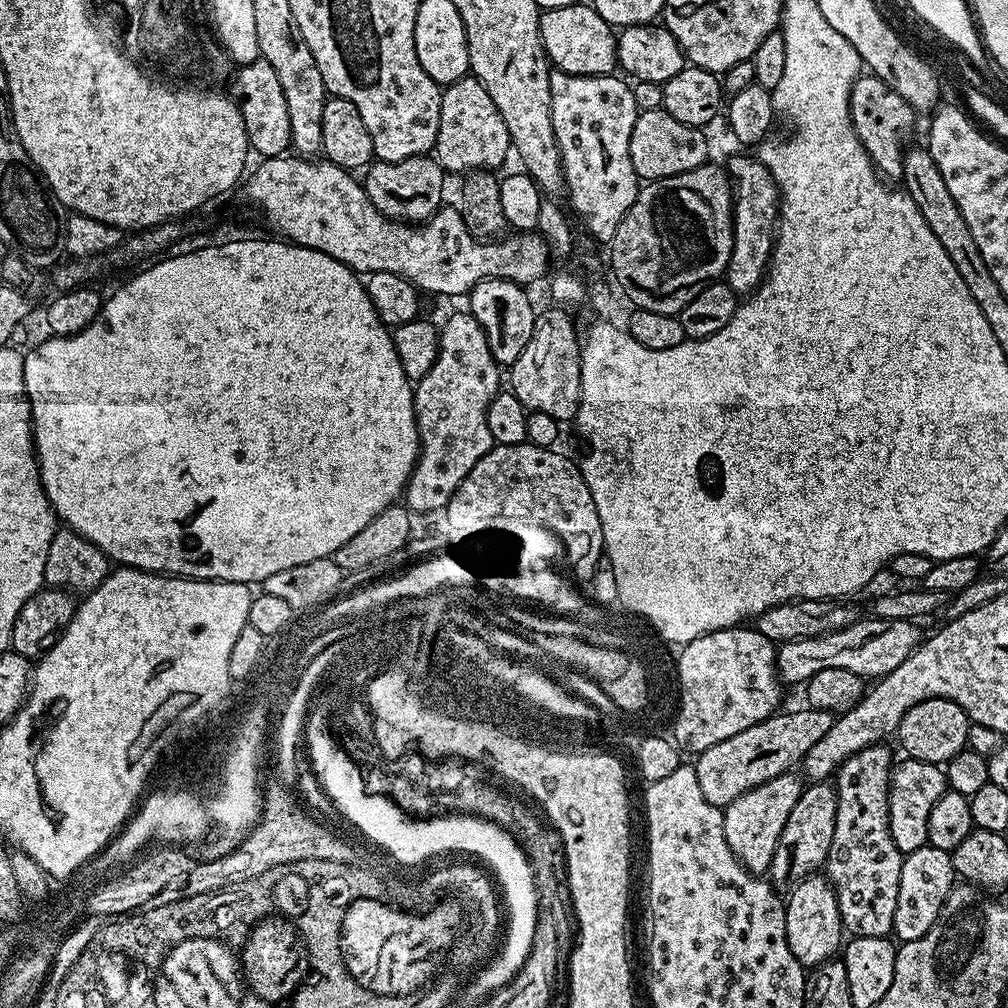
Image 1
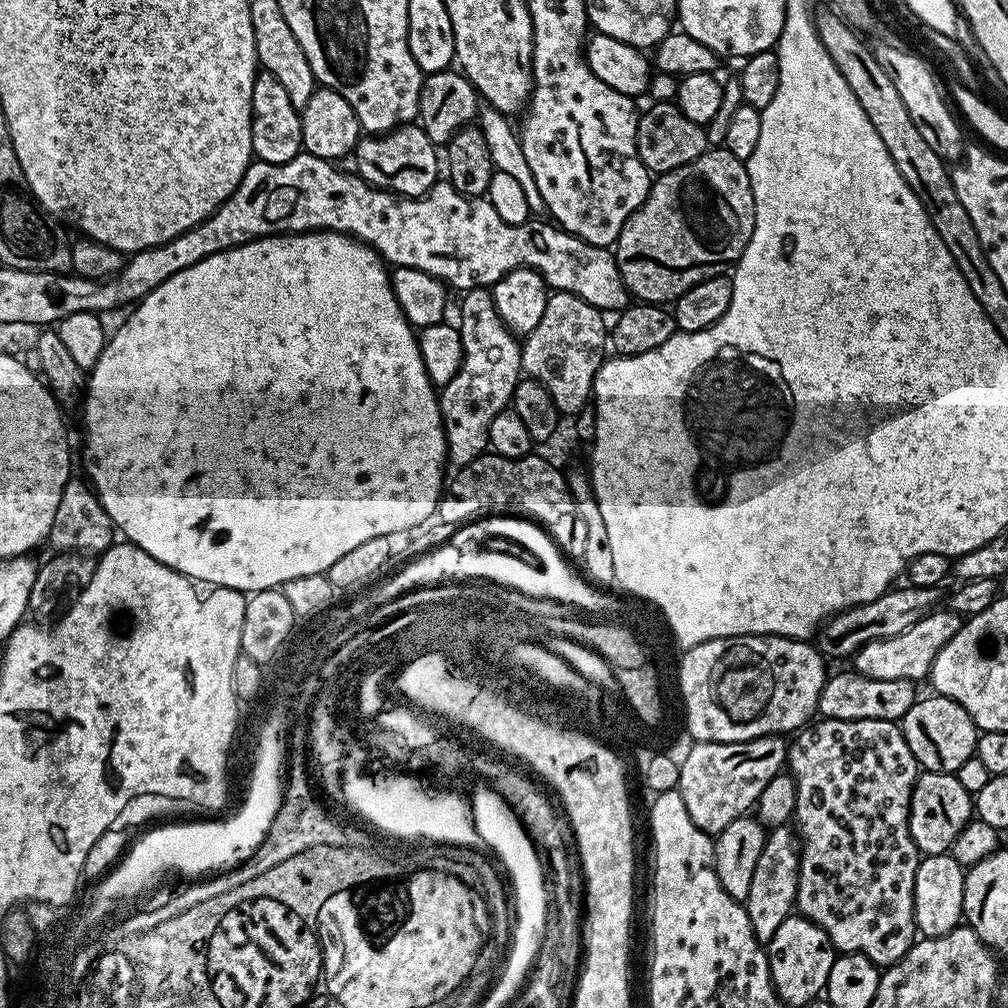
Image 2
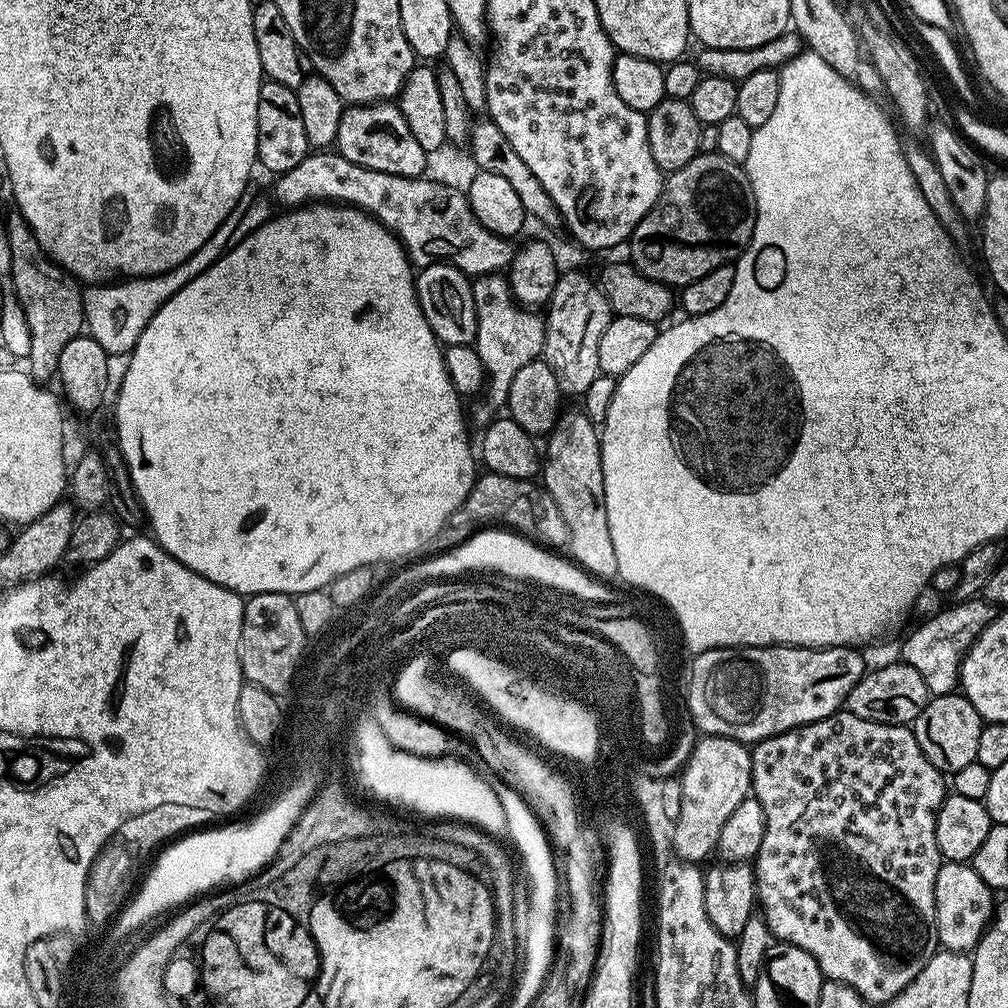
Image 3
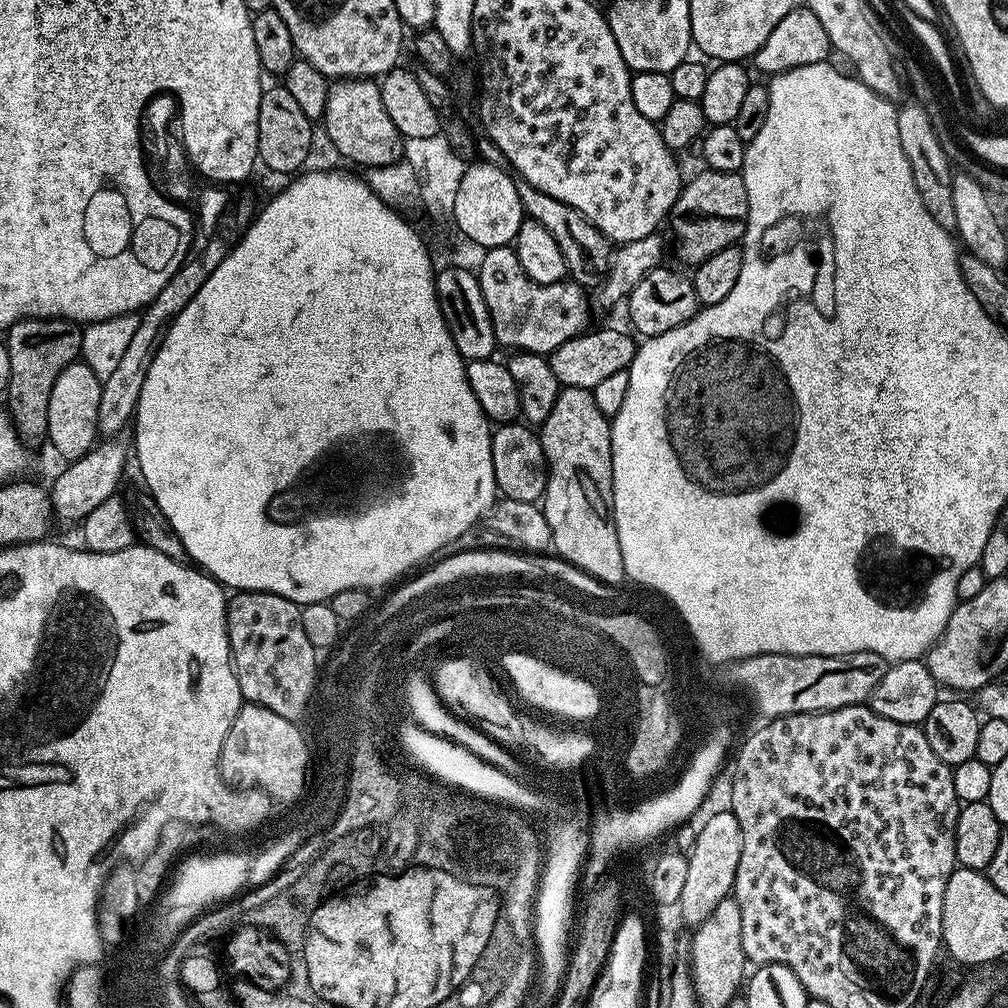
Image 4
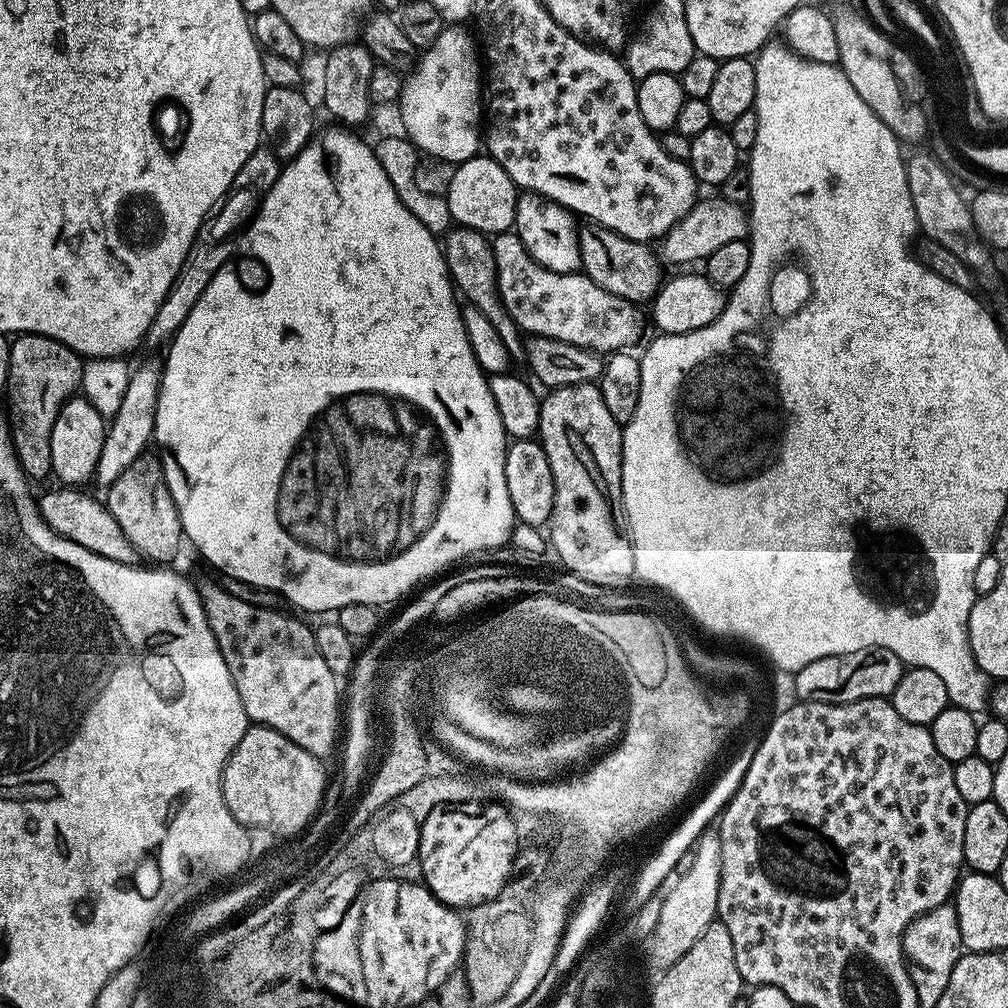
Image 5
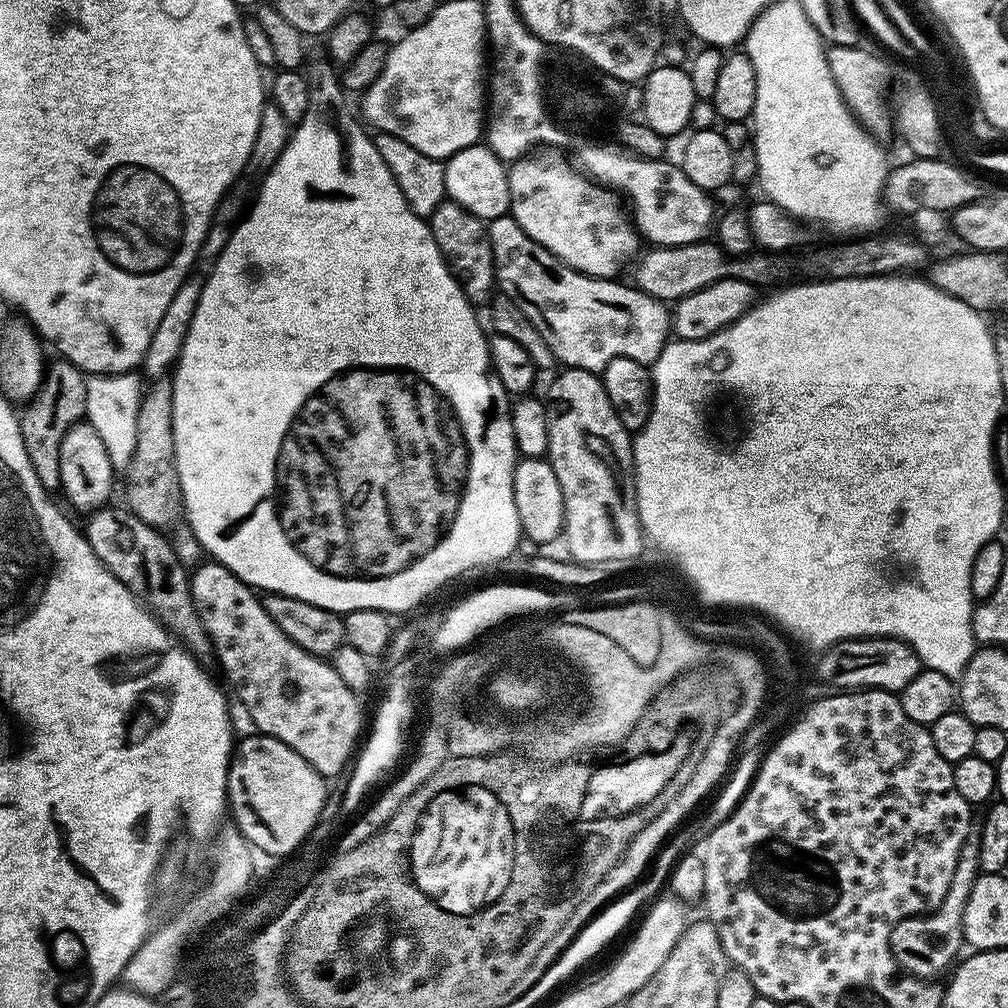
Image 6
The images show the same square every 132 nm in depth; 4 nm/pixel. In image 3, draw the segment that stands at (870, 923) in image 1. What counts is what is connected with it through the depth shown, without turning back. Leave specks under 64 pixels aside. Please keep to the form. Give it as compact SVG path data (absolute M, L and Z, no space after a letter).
M841 710L822 718L818 722L803 724L797 728L786 730L777 736L771 736L759 741L751 749L752 754L752 788L751 795L762 806L764 811L764 833L762 834L762 846L758 850L754 861L756 874L756 894L758 908L764 917L766 926L771 930L773 937L781 944L793 944L802 950L806 950L818 962L822 974L829 980L837 980L846 986L853 988L858 986L858 994L866 994L865 1005L882 1006L890 1002L900 993L900 986L904 980L896 974L878 974L876 978L868 978L866 974L866 960L858 960L858 944L856 944L856 884L858 882L872 882L872 874L878 874L882 880L888 878L888 882L902 888L922 910L926 916L936 916L934 906L934 882L938 882L938 870L942 863L942 857L938 850L938 838L936 837L936 815L942 806L946 795L946 776L939 772L922 754L922 746L918 746L916 735L911 727L903 724L879 724L870 722L866 718L858 718L854 713Z

